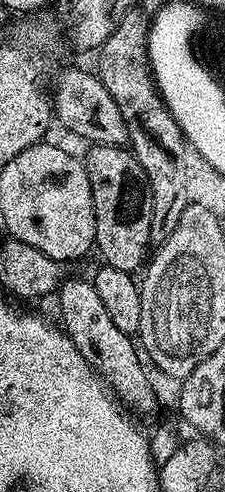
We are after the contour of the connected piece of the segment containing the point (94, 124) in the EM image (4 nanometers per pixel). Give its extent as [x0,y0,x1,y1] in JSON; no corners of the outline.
[53,69,127,146]

